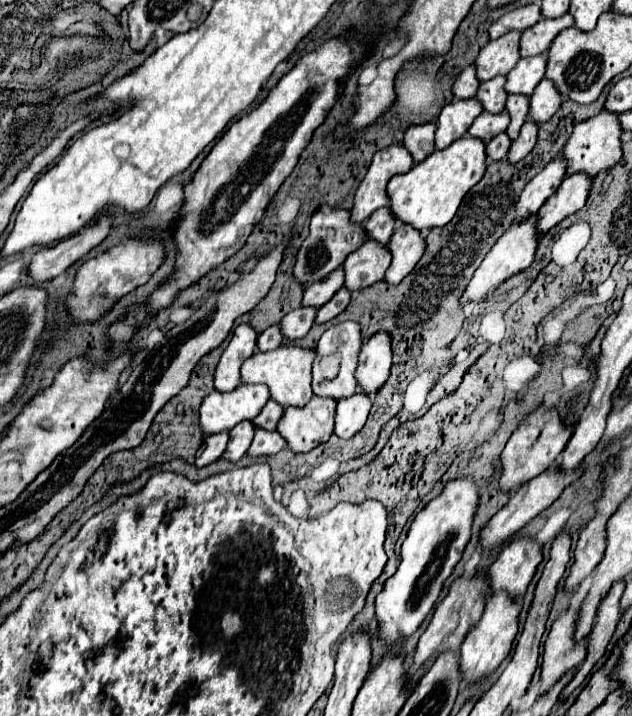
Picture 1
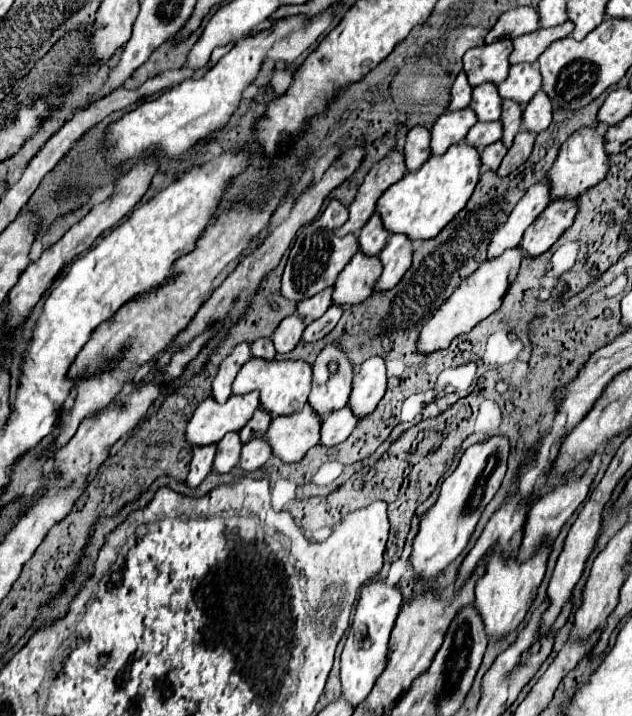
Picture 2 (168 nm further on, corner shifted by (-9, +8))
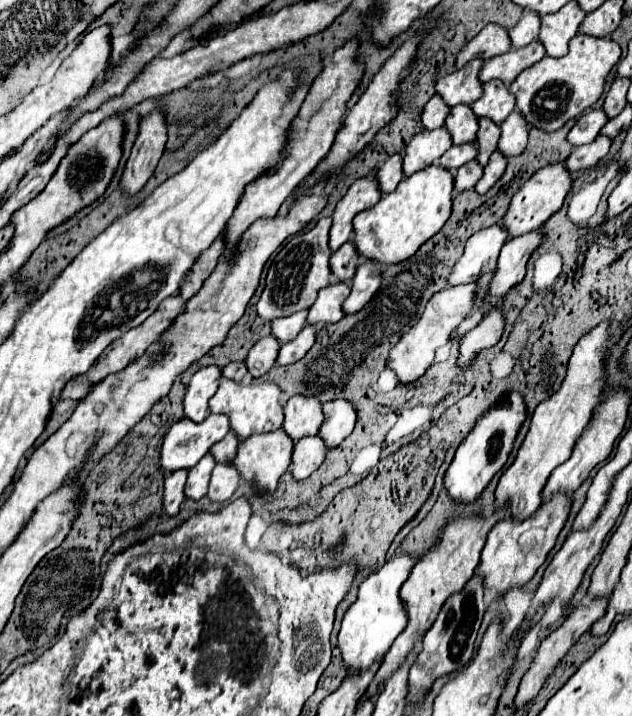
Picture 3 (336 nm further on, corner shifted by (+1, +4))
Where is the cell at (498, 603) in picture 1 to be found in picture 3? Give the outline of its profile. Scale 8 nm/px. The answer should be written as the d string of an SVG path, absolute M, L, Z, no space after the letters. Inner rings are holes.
M558 491L550 497L550 501L540 505L540 509L524 521L516 521L510 515L500 519L488 533L482 561L478 565L478 573L484 575L484 585L494 587L502 595L512 587L522 587L524 583L528 583L534 577L536 569L546 561L548 551L554 547L556 537L570 515L570 507L572 497L564 491Z

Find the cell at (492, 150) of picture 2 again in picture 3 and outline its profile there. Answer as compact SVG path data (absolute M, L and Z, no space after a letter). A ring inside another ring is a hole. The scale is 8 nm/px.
M472 159L470 163L462 165L462 169L456 171L456 175L454 175L454 189L458 189L458 191L474 189L474 185L478 183L480 177L482 177L482 167Z

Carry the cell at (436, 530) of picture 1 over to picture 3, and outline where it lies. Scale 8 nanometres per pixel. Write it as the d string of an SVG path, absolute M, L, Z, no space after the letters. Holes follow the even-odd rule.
M518 391L508 393L496 407L488 409L472 427L472 431L466 435L466 439L456 449L454 461L450 463L444 485L448 489L448 495L456 501L474 501L484 487L490 483L490 479L500 471L500 467L506 463L514 439L526 421L526 403L524 397Z

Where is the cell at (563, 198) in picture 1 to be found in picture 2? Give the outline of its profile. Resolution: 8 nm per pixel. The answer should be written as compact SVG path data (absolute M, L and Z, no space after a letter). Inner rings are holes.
M552 199L550 205L536 217L524 233L520 247L528 255L540 255L552 247L552 243L572 225L578 213L576 199Z

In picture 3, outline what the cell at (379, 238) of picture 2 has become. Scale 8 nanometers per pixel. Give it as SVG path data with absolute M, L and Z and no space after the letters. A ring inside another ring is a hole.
M348 241L336 253L330 255L330 271L336 281L344 281L344 283L350 281L356 273L356 265L358 265L358 253L354 253L352 241Z

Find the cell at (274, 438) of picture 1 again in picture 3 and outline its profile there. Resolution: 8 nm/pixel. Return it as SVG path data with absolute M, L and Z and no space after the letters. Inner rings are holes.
M230 463L216 465L214 471L212 471L212 477L210 477L210 485L208 485L206 497L210 501L218 501L218 503L228 501L238 485L240 485L238 471Z

